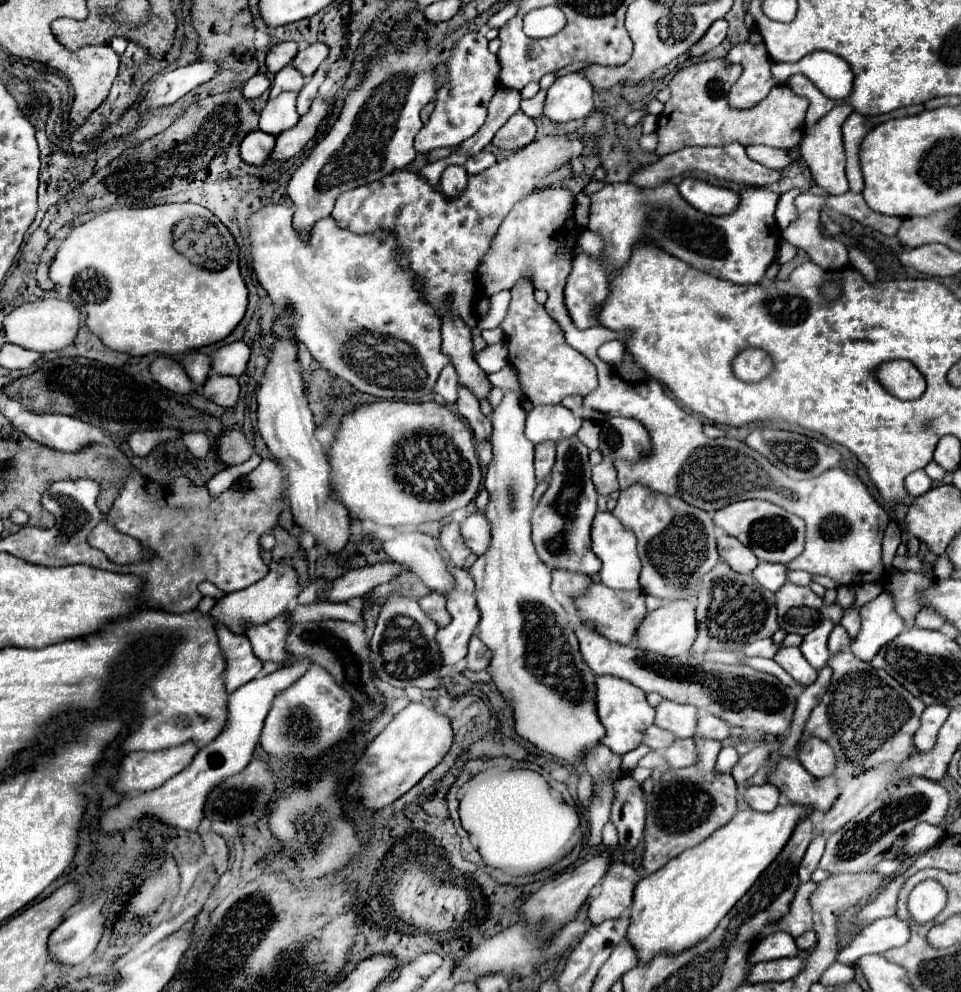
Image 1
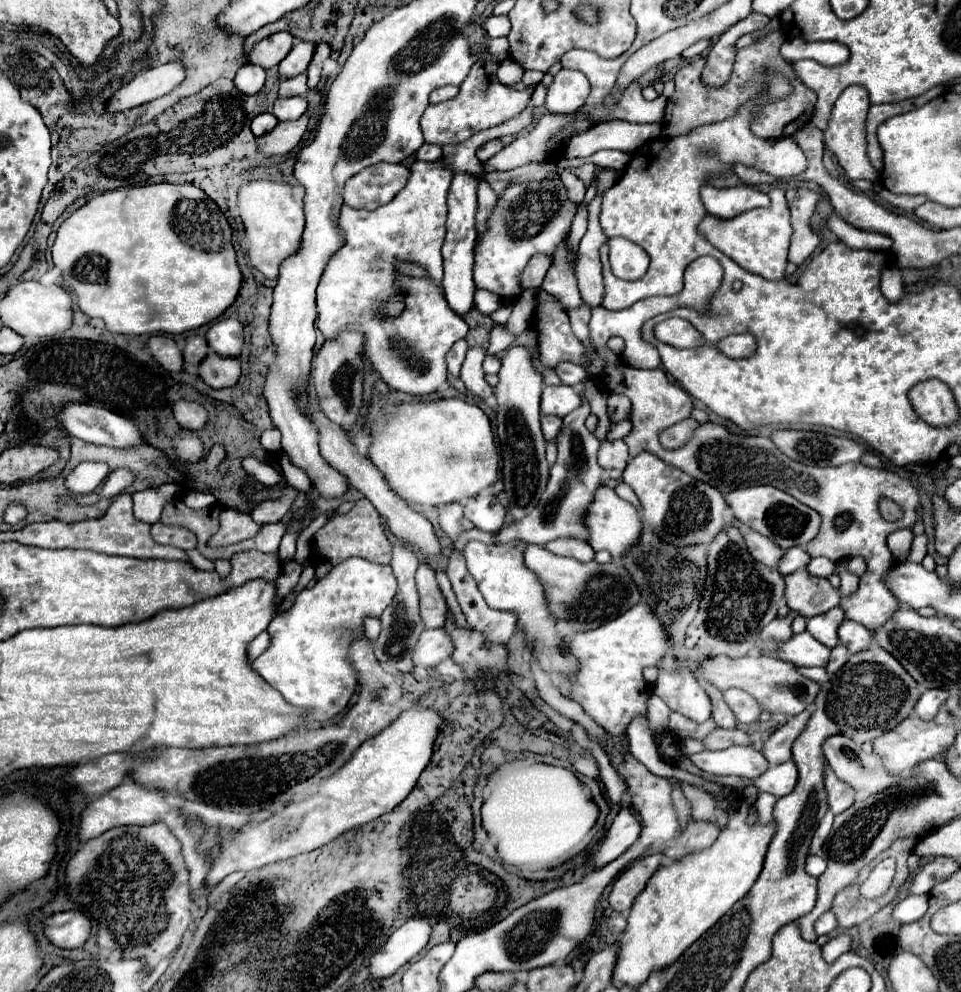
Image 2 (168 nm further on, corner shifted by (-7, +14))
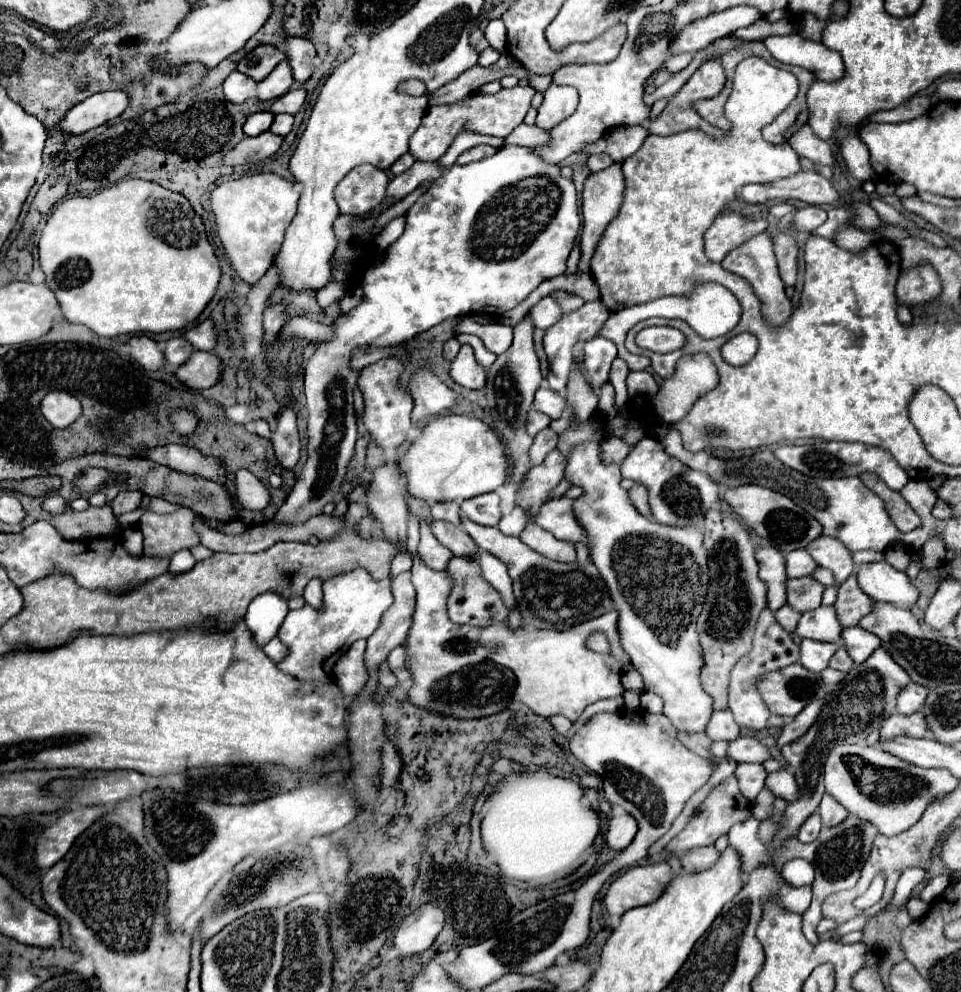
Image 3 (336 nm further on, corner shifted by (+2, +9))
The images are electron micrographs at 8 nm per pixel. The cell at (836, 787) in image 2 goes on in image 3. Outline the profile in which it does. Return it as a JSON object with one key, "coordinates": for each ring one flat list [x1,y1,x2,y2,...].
{"coordinates":[[824,794,818,812,822,816,824,826,836,826,848,816,848,810,844,810,844,806,840,806,840,802,836,802,836,798,832,798,830,794]]}

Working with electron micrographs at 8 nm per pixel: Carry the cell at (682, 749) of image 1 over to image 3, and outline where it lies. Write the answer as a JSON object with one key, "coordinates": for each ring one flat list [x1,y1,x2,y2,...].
{"coordinates":[[740,736,732,742,728,742,726,758,734,760,734,762,764,762,766,758,770,758,770,752,756,738]]}

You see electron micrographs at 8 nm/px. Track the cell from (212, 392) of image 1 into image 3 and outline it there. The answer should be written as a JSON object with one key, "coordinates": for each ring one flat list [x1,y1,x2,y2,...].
{"coordinates":[[192,352,188,362,176,370,176,378,192,390,206,390,222,380,222,370,224,364,218,356,210,352]]}

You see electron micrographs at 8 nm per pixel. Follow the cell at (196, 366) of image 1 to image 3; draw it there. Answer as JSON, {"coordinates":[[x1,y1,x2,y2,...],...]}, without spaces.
{"coordinates":[[182,336,170,338,170,340,166,342,166,350,164,350,166,370,168,370,168,372,176,372,176,370,188,360,190,354,192,354,192,346,188,344,186,338,182,338]]}

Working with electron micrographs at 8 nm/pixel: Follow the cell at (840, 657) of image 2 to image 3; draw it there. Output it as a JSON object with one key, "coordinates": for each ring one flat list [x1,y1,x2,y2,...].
{"coordinates":[[838,648,836,654,830,658,830,668,834,668,834,670,848,672,852,666,854,666,854,662,852,662,852,658,846,654,844,648]]}

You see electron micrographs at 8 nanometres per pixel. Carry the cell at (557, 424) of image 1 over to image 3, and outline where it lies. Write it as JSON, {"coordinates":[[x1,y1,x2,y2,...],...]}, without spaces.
{"coordinates":[[540,388,540,390,536,392,536,398,534,398,534,406,532,406,532,408,538,410,538,412,542,412,542,414,546,414,546,416,550,416,552,420,556,420,556,418,560,418,562,412,564,412,566,400,564,400,562,394,558,394,558,392,554,392,554,390]]}

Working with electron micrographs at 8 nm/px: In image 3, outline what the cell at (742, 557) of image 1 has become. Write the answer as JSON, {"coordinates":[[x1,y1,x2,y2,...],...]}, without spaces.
{"coordinates":[[772,546,756,548,756,560,760,566,760,578,768,584,768,608,776,612,786,604,786,570,784,556]]}

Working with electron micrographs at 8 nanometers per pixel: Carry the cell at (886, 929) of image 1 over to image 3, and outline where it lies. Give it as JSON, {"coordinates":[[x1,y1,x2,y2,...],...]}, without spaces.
{"coordinates":[[910,898,908,904,906,904,906,912,908,912,908,916,910,916,912,920,924,916,926,910,928,910,928,904,926,904,924,900,920,900,920,898]]}

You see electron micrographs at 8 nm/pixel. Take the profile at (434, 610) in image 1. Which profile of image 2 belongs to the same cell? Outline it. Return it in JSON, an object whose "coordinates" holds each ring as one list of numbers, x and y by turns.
{"coordinates":[[421,562,415,580,417,591,419,591,419,615,425,629,443,627,447,603,435,581,435,571,427,563]]}

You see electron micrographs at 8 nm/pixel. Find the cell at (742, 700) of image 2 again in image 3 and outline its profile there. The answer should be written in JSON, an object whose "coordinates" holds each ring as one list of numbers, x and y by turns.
{"coordinates":[[766,608,758,622,756,622,756,632,754,632,754,648,742,656,736,666,732,668,732,674,730,674,730,692,728,692,728,708,732,710,734,714,734,720,740,728,752,728,752,730,762,730,766,728,768,724,768,718,770,718,770,712,768,708,764,706,758,690,754,688,754,680,766,672,772,672,772,670,778,670,778,668,784,668,784,666,790,666,790,664,796,664,798,662,798,646,792,642,790,634,786,630,782,630,782,626,776,624,774,620,774,614]]}

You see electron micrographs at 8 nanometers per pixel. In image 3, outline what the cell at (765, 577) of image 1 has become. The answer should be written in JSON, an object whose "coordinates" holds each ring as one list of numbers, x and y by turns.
{"coordinates":[[792,550,792,554,786,556,788,578,810,576,814,570,816,570,816,562,812,562,812,556,806,550]]}

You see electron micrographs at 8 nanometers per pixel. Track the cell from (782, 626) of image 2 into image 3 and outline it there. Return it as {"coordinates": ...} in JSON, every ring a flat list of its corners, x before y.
{"coordinates":[[784,604,784,606,774,614,774,618,776,618,776,622,780,622,780,626,784,626,784,630,788,630,790,634,794,634,796,624,798,624,798,620,800,620,800,612,796,612,796,610,792,610,788,604]]}

